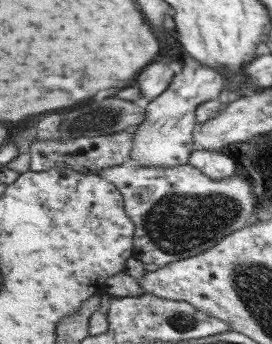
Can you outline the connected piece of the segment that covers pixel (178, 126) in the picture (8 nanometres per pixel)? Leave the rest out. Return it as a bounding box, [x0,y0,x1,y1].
[128,58,225,168]

